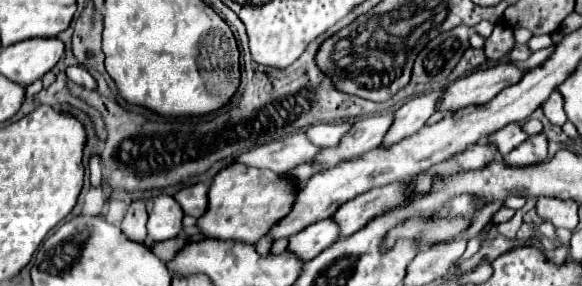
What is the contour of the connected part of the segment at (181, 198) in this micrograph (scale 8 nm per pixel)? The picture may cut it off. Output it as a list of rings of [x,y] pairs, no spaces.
[[[196,183],[192,187],[180,189],[174,197],[182,205],[186,215],[192,215],[198,219],[206,213],[206,207],[208,207],[208,185]]]

